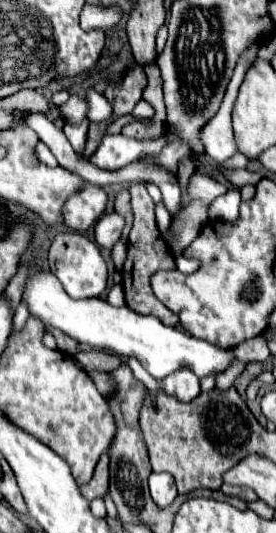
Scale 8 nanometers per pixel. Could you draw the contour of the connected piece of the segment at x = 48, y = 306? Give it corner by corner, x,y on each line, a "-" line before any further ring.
29,266
25,286
23,286
23,302
29,308
33,318
39,318
45,326
59,328
79,344
93,346
95,350
107,350
121,358
135,356
141,366
155,378
163,380
165,376
173,374
179,368
191,368
199,378
223,372
229,362
235,358
231,350
221,350
211,346
205,340
197,340
181,328
165,326
155,316
145,316
133,312
129,306
115,308
103,298
87,298
87,300
73,300
61,286
61,282
51,274
51,270

